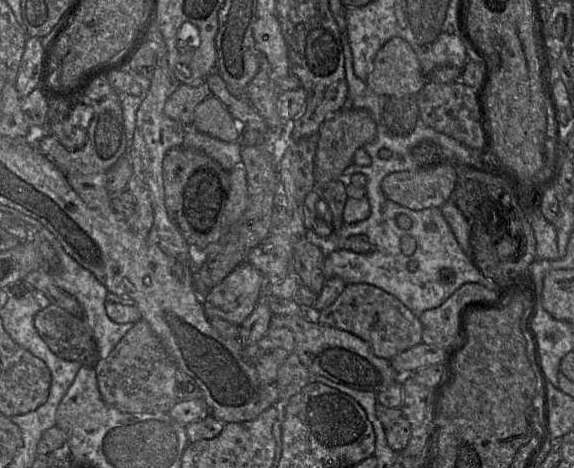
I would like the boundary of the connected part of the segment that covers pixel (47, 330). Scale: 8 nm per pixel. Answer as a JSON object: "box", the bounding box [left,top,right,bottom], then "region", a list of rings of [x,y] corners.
{"box":[33,303,99,366],"region":[[[50,303],[34,316],[33,323],[56,356],[88,366],[95,366],[99,360],[93,332],[83,318]]]}

